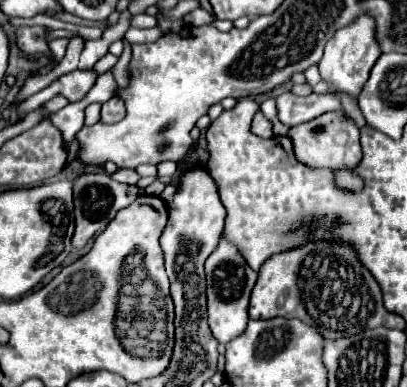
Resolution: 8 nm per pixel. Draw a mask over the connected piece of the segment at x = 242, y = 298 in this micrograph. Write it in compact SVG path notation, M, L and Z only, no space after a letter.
M221 238L217 250L205 262L205 276L207 276L207 314L209 314L209 328L219 344L229 344L233 338L241 336L247 326L247 306L249 294L255 286L257 272L253 272L235 244Z

